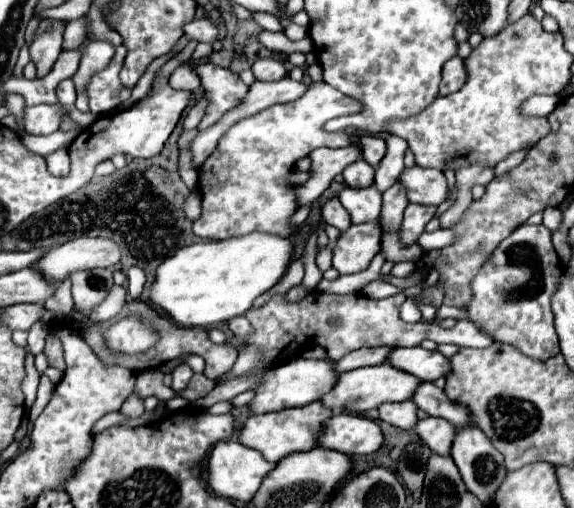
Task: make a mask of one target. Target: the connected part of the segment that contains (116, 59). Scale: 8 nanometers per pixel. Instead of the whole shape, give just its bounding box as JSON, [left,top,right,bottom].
[87,46,131,114]

